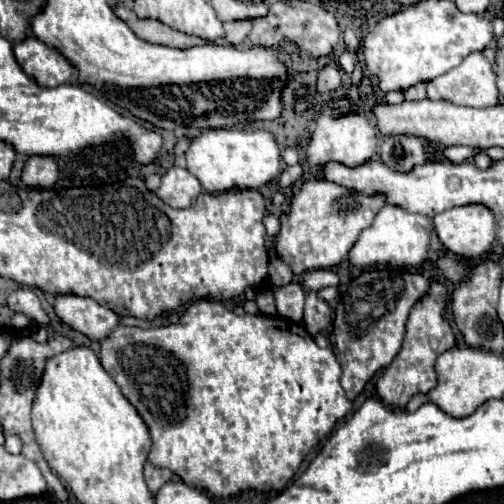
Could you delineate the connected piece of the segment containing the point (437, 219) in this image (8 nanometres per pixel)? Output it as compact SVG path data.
M484 204L454 206L450 210L444 210L434 216L434 226L436 226L436 234L442 240L442 244L450 252L454 252L466 260L480 260L496 244L496 216Z

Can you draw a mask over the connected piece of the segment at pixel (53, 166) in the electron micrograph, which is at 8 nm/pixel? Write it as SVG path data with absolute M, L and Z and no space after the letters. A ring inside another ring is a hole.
M30 156L22 172L22 182L32 188L52 188L58 178L60 170L54 156Z

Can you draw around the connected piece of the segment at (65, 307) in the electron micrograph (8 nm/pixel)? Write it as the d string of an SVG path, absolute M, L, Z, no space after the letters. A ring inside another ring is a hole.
M74 294L54 296L54 312L64 324L86 334L90 340L102 340L118 326L118 316L112 310L100 306L92 298Z

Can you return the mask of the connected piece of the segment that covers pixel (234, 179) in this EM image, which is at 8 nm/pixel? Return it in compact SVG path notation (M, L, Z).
M206 130L192 138L186 150L186 168L200 180L204 192L224 192L260 188L280 174L280 148L270 132L246 130Z

